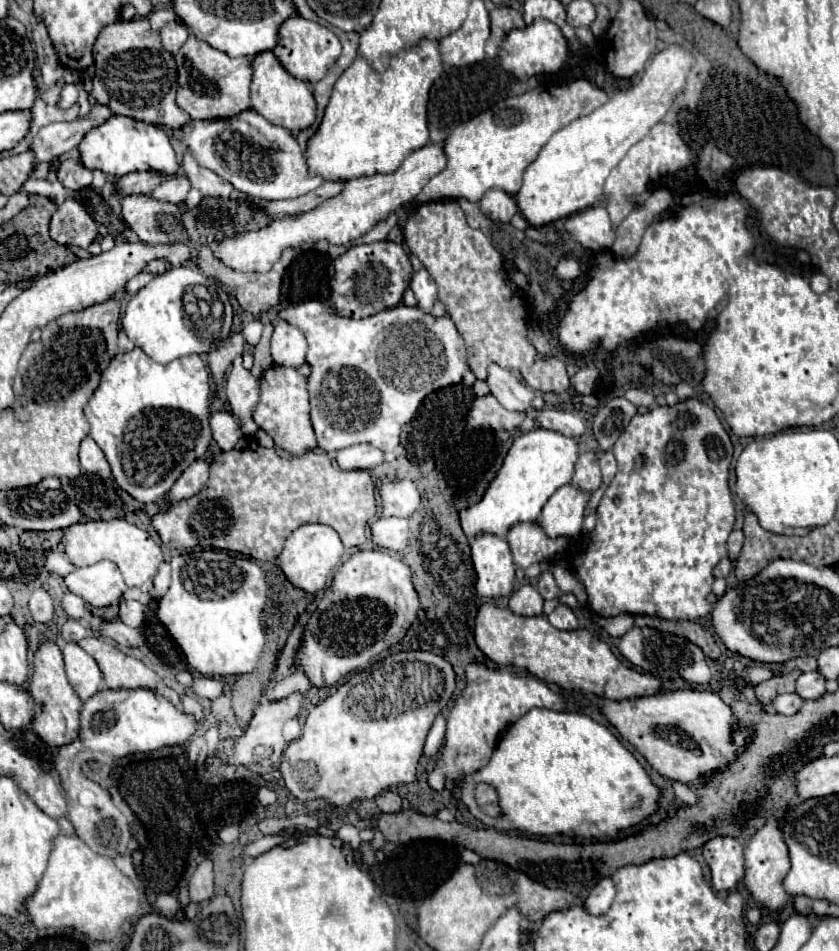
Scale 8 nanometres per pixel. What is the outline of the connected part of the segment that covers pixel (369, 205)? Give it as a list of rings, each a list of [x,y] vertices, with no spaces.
[[[426,144],[414,150],[402,166],[392,174],[374,174],[366,178],[348,180],[344,190],[324,200],[310,212],[290,214],[282,218],[274,218],[268,226],[252,232],[240,232],[238,236],[226,238],[222,242],[208,242],[210,250],[216,258],[220,258],[228,268],[238,272],[268,272],[272,264],[282,256],[284,248],[300,248],[304,244],[318,244],[326,240],[330,244],[348,244],[366,232],[370,232],[378,222],[386,220],[396,208],[412,202],[420,188],[436,176],[436,172],[444,170],[444,146],[442,144]]]

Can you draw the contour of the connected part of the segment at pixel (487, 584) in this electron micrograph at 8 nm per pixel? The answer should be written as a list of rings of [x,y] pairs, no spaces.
[[[478,534],[472,540],[472,562],[478,576],[476,590],[486,598],[510,596],[514,588],[516,566],[510,546],[496,534]]]

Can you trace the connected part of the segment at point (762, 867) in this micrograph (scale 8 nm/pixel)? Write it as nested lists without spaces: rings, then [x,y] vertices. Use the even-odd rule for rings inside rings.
[[[770,820],[768,824],[764,824],[764,828],[756,832],[756,836],[752,836],[750,844],[744,848],[744,866],[746,866],[746,874],[742,882],[750,892],[750,896],[768,910],[780,910],[790,898],[782,886],[782,880],[790,868],[790,856],[780,836],[780,820]]]

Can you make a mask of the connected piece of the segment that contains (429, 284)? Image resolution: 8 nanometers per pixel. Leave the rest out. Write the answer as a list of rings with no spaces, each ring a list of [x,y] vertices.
[[[426,270],[414,272],[414,276],[410,280],[410,288],[414,290],[414,294],[418,298],[418,308],[428,314],[432,310],[432,306],[438,302],[438,290],[436,290],[436,282],[432,280],[432,276]]]

